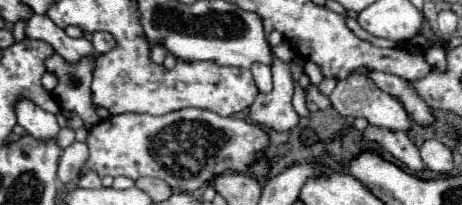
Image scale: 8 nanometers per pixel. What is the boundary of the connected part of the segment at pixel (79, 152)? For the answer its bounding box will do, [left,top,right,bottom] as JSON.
[57,143,89,183]

